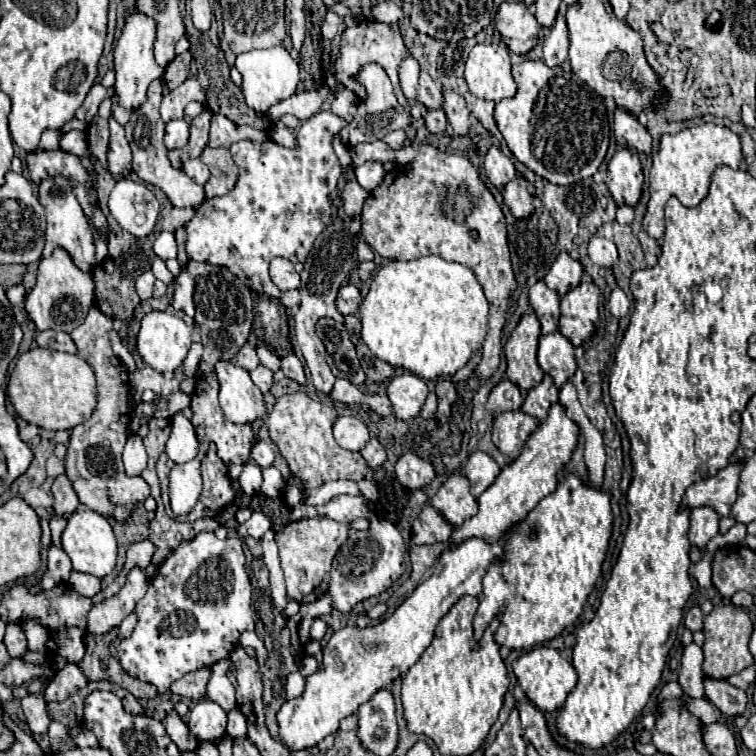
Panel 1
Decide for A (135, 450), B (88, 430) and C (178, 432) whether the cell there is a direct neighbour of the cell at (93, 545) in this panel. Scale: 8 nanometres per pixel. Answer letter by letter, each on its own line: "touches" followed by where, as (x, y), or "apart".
A: apart
B: touches (98, 512)
C: apart

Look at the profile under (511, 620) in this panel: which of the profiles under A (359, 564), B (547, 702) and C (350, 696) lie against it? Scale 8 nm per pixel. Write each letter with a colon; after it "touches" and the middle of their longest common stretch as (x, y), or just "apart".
A: apart
B: touches (533, 647)
C: touches (491, 564)

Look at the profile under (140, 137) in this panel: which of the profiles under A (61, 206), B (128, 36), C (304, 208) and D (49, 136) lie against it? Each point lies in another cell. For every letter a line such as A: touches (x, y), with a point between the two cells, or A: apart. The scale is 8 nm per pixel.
A: apart
B: touches (145, 93)
C: touches (199, 204)
D: apart

